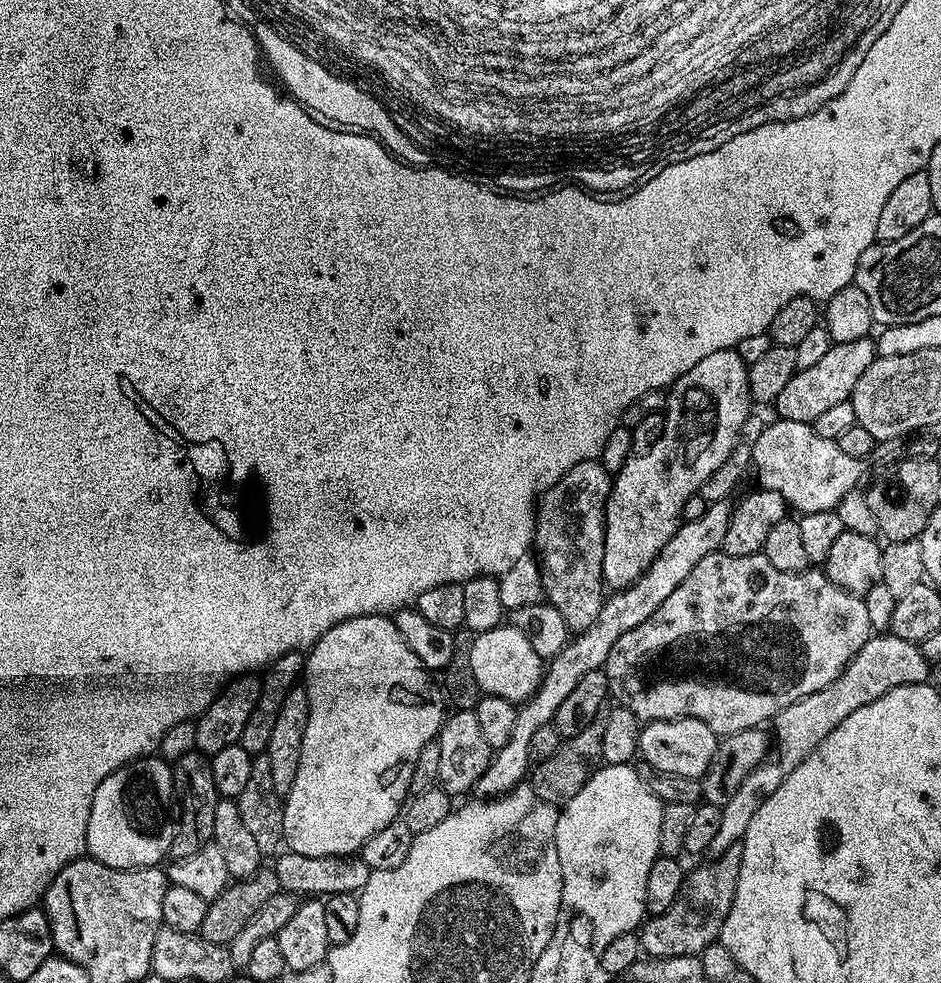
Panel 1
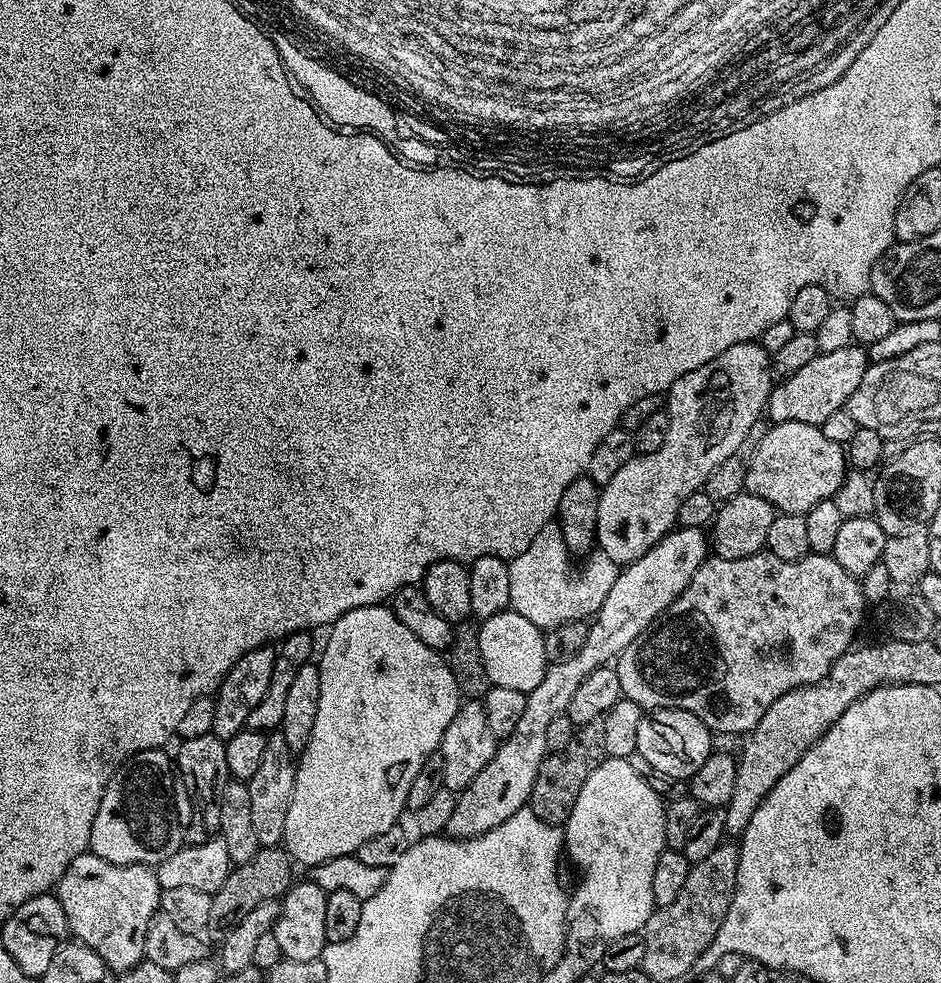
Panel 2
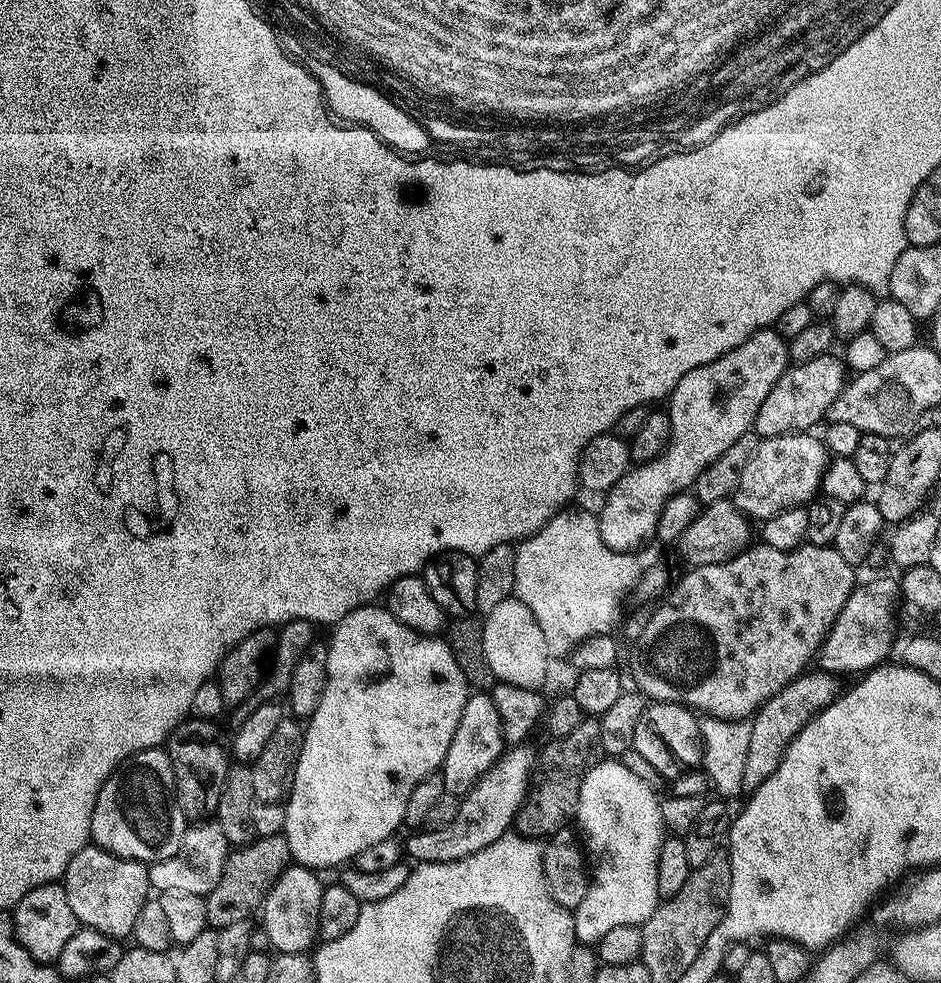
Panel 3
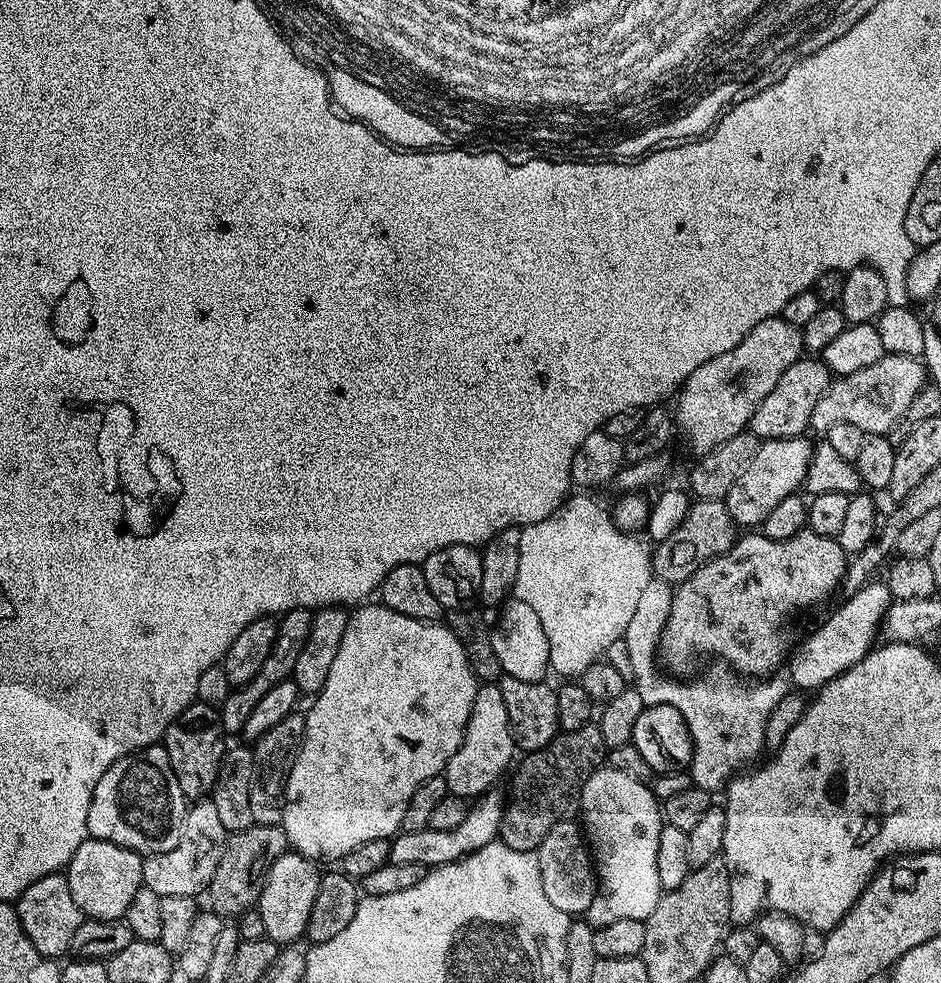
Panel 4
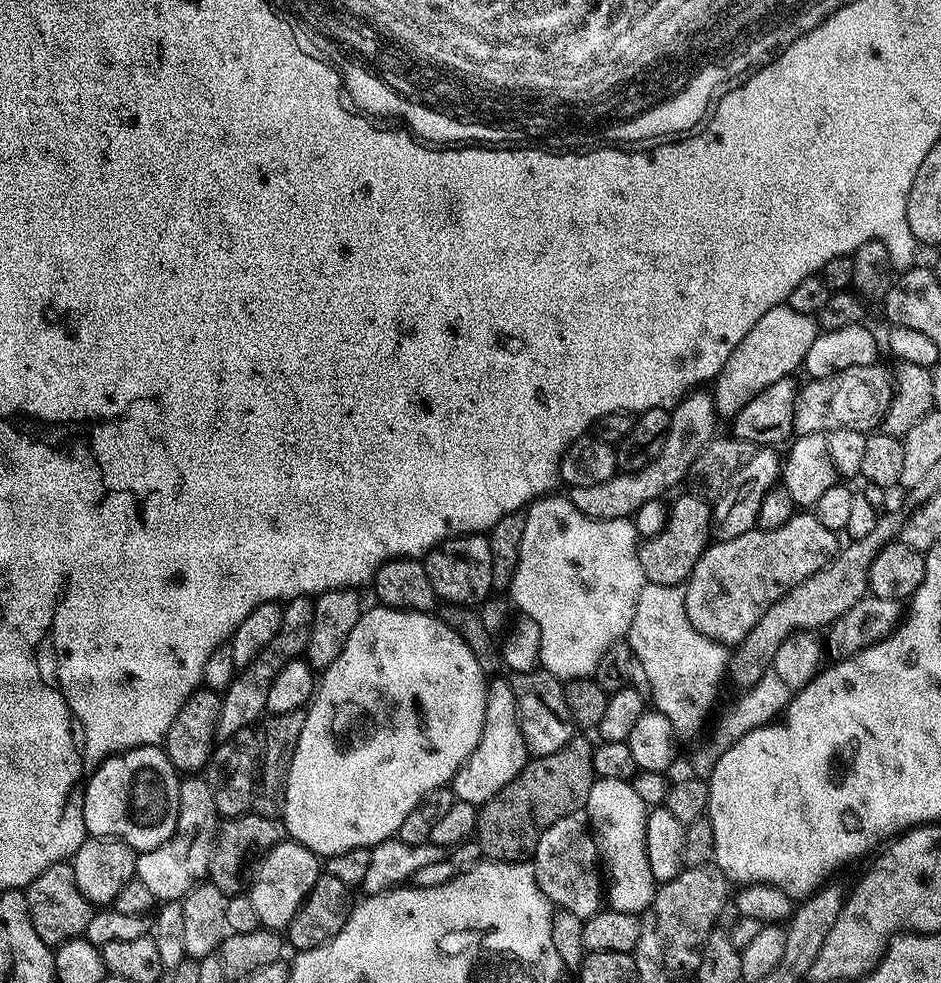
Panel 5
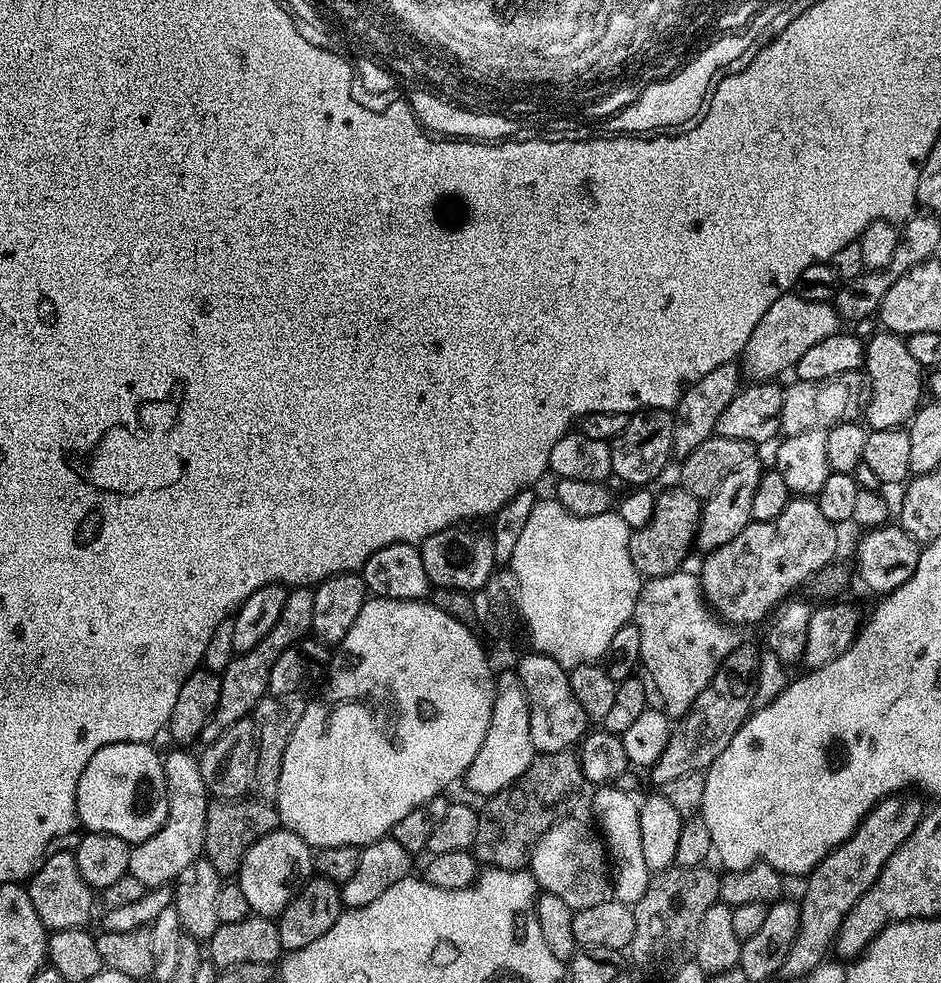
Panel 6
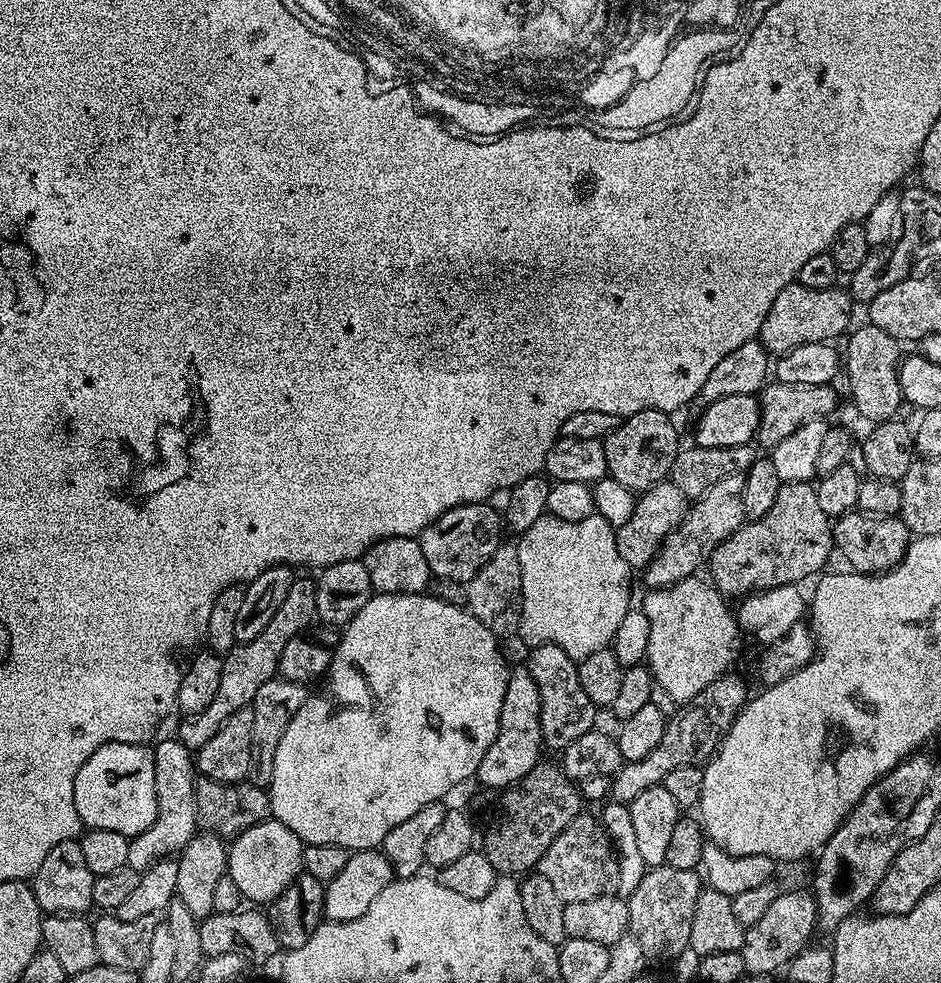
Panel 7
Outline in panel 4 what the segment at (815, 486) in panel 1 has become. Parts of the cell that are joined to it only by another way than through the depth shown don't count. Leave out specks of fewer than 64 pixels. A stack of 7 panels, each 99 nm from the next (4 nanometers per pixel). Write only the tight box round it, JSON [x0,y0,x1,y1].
[726,436,813,525]

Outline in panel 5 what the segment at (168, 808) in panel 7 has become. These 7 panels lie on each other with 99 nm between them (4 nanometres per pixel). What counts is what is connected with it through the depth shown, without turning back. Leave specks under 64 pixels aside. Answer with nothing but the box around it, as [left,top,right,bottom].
[135,774,222,902]

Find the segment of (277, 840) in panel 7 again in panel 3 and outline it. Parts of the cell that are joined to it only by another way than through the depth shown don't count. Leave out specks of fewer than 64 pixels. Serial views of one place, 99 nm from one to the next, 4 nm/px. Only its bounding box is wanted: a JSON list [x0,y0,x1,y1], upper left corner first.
[262,866,326,953]

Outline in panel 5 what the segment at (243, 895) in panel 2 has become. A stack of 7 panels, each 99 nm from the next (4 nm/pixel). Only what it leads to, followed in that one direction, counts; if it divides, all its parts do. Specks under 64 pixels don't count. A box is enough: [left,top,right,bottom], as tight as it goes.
[207,810,286,897]

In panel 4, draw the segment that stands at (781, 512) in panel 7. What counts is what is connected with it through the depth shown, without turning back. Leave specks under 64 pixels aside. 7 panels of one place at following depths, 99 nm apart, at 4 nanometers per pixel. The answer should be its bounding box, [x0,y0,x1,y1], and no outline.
[658,530,849,677]

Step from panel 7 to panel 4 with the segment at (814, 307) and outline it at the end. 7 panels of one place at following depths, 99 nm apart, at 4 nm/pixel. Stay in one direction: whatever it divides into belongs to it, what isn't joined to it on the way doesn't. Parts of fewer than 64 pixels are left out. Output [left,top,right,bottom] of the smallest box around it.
[674,315,804,454]

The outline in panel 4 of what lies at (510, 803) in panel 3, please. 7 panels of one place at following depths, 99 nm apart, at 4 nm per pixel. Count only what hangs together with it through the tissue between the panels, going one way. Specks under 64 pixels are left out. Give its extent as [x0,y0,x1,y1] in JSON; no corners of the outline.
[388,790,505,870]

